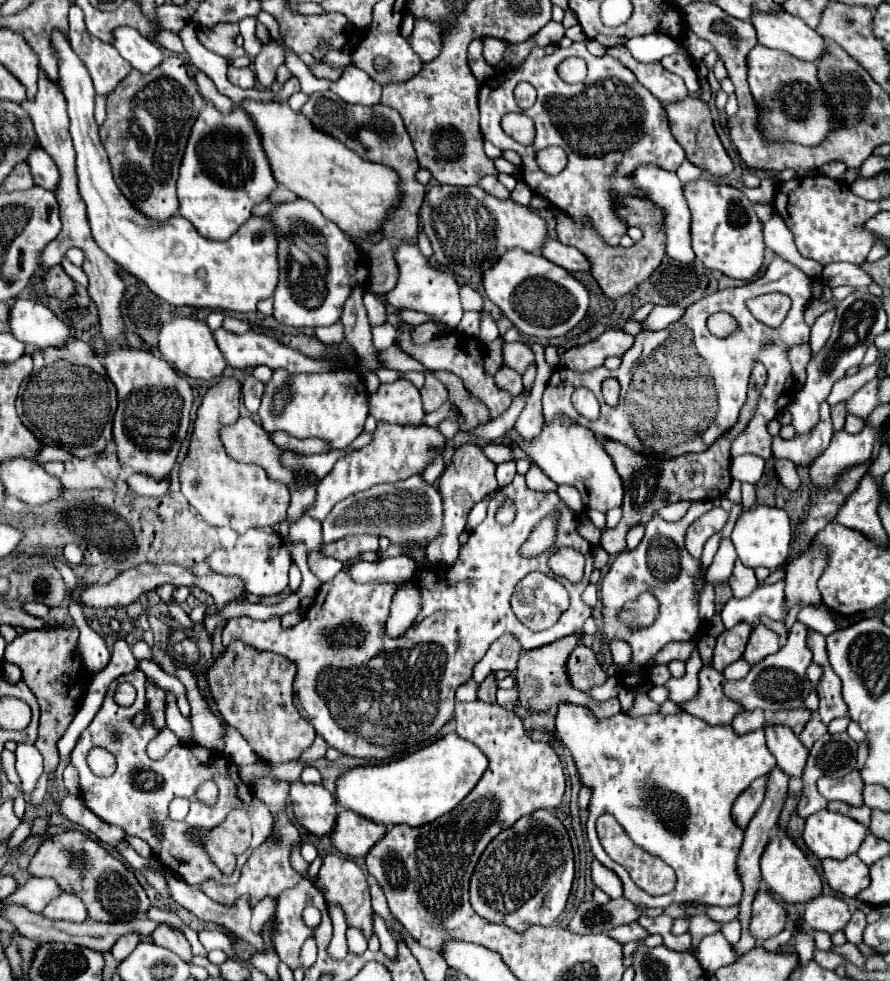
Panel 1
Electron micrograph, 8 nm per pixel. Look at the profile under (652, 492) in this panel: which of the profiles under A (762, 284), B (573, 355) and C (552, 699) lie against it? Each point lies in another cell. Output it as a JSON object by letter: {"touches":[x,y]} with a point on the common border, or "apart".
{"A":{"touches":[739,412]},"B":"apart","C":"apart"}

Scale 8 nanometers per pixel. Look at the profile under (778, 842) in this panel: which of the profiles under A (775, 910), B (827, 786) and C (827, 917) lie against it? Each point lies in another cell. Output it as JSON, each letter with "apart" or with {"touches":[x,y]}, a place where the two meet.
{"A":{"touches":[768,889]},"B":"apart","C":{"touches":[811,900]}}

